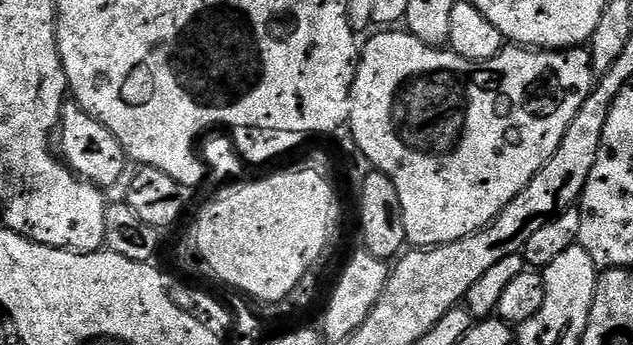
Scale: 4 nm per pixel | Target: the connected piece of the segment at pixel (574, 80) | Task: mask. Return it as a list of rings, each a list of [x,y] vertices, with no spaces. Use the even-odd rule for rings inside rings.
[[[384,29],[368,44],[363,44],[358,55],[356,65],[356,80],[352,86],[352,114],[350,128],[355,150],[361,151],[370,159],[373,168],[381,171],[390,181],[394,181],[394,189],[398,189],[398,201],[402,209],[402,225],[405,240],[413,248],[427,249],[441,247],[454,241],[462,241],[484,227],[491,227],[496,219],[504,212],[506,205],[530,185],[530,181],[554,157],[558,145],[562,145],[562,137],[566,137],[566,129],[570,129],[570,121],[582,109],[586,97],[594,86],[594,72],[592,69],[592,52],[583,46],[570,47],[567,51],[541,51],[529,49],[519,45],[505,46],[504,50],[485,63],[470,61],[466,57],[458,57],[451,49],[431,47],[418,37],[409,35],[404,29]]]

